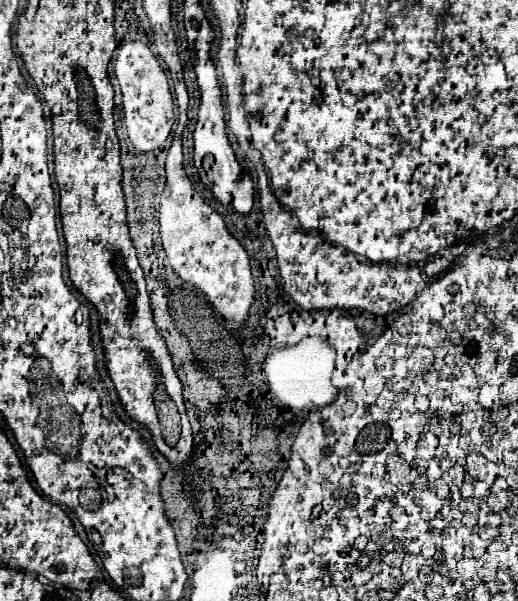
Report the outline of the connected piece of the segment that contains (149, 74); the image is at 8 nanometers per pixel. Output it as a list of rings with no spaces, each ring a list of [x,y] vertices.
[[[128,42],[118,52],[114,72],[122,88],[122,106],[130,142],[142,152],[162,148],[174,124],[174,106],[171,91],[168,90],[168,80],[158,58],[154,56],[148,44]]]

